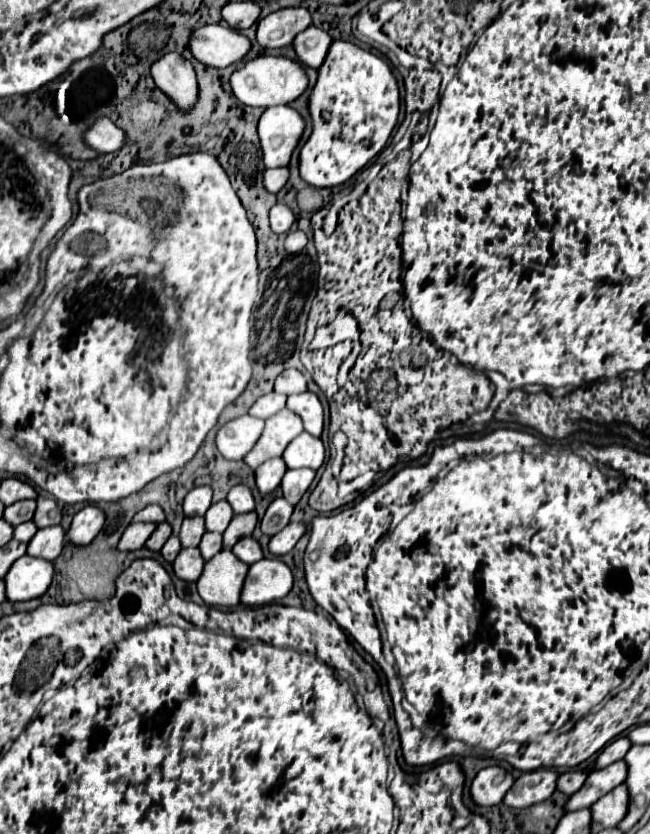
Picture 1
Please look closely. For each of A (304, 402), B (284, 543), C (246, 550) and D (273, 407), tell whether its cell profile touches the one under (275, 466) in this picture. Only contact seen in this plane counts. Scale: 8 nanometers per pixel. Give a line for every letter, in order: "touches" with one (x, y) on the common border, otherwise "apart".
A: apart
B: apart
C: apart
D: apart

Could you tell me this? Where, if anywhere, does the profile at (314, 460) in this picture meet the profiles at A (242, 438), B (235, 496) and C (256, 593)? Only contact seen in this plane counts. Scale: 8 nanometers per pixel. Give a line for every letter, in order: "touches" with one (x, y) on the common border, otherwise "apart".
A: apart
B: apart
C: apart

